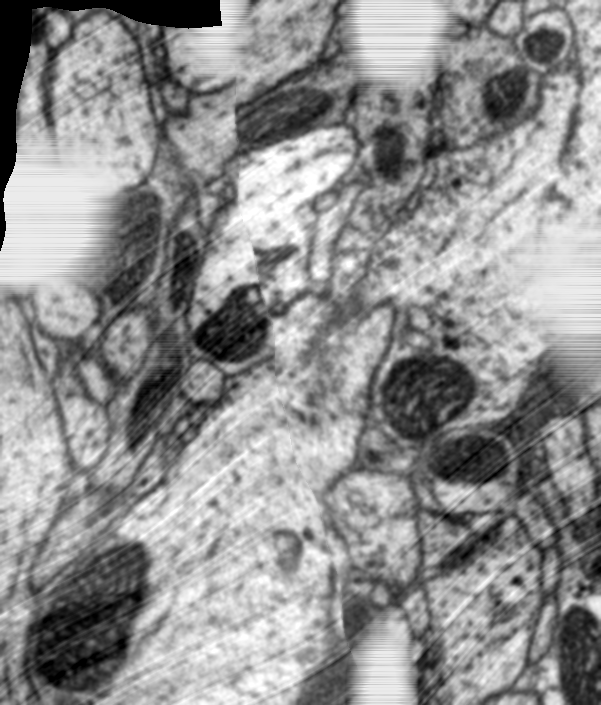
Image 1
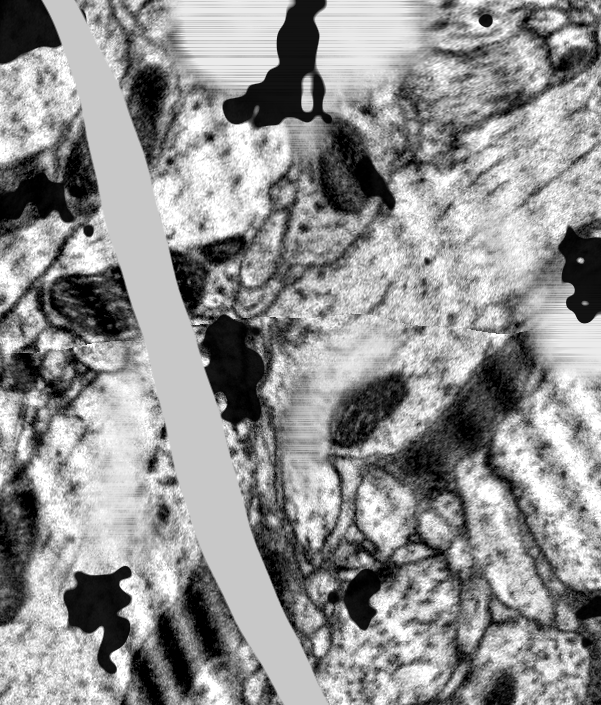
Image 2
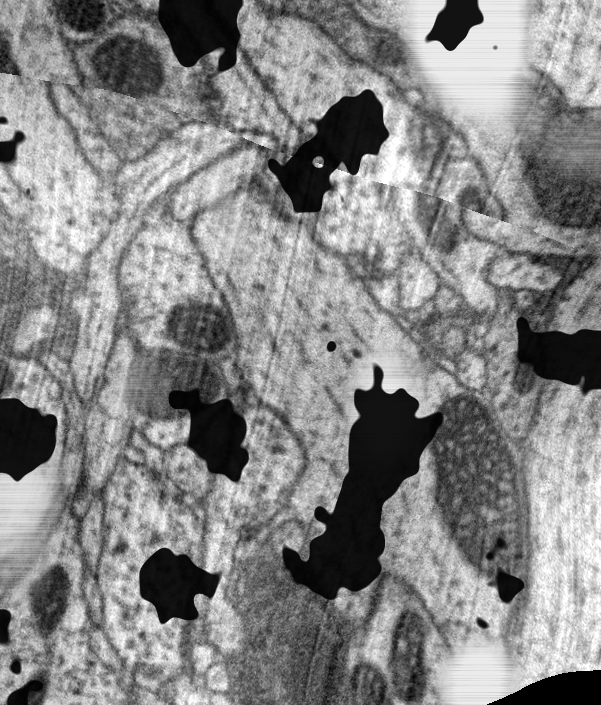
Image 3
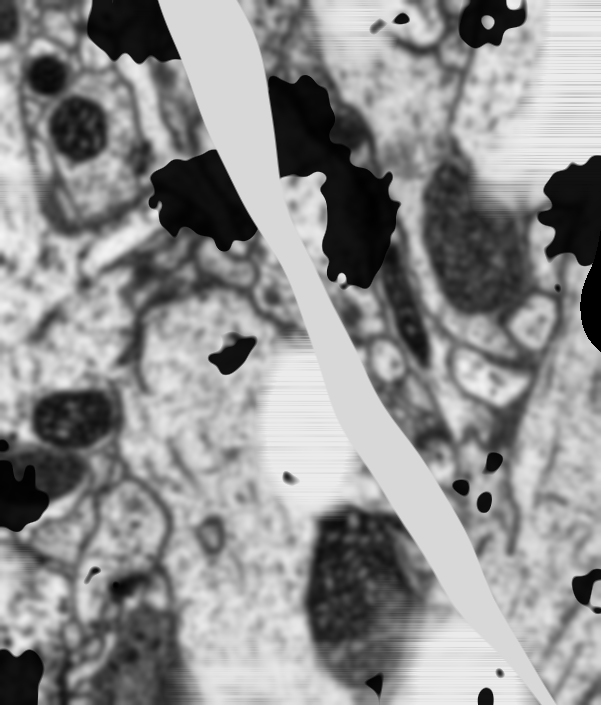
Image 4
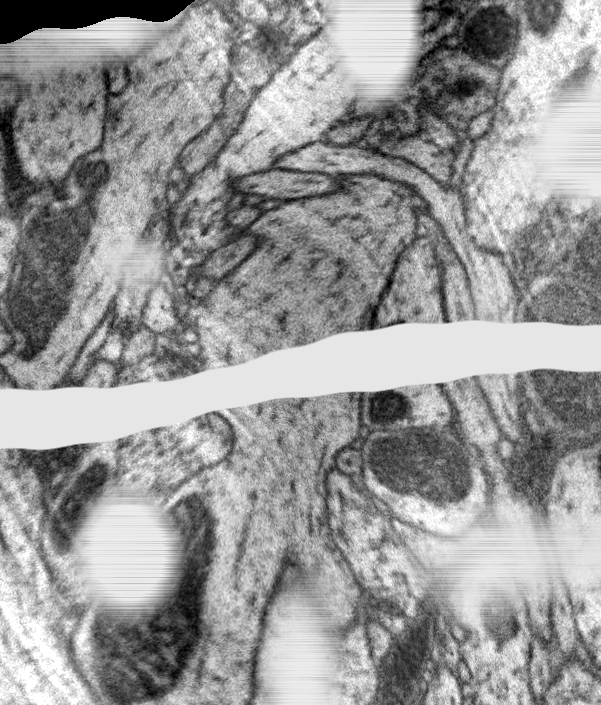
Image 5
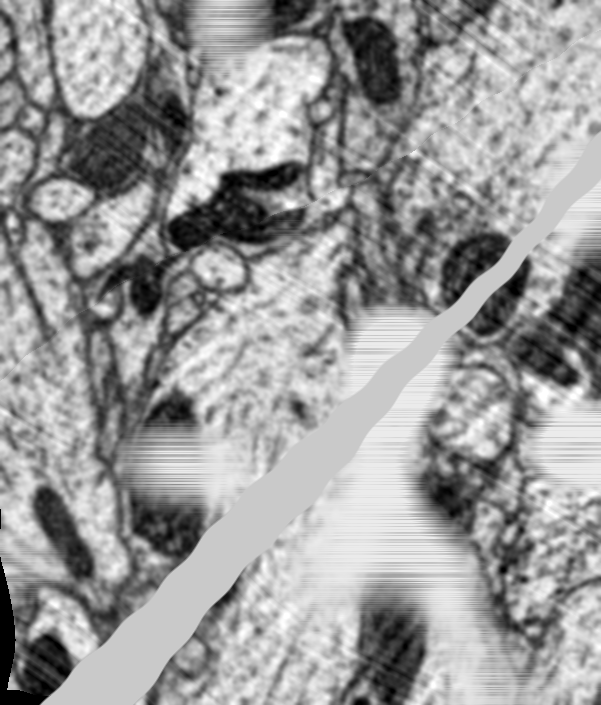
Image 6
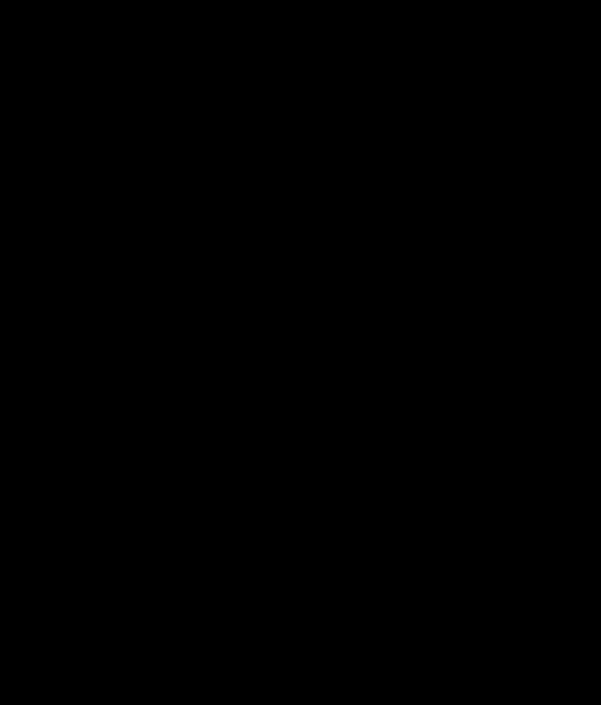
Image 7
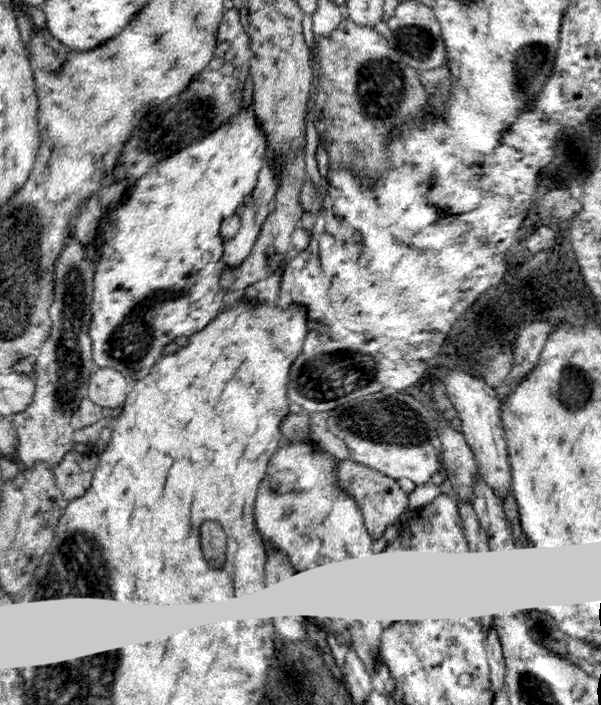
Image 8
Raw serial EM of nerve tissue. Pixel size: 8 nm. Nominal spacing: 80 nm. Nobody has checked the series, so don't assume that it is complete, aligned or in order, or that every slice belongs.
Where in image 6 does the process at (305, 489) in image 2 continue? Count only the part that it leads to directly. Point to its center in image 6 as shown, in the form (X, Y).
(470, 409)

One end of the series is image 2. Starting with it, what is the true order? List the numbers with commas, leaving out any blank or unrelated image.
2, 6, 1, 8, 4, 3, 5

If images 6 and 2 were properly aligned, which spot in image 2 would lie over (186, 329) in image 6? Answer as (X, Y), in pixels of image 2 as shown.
(61, 401)

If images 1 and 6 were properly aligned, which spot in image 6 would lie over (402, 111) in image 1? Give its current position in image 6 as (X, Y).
(378, 7)

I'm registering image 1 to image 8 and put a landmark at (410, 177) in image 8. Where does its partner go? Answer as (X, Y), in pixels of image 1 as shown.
(517, 187)

